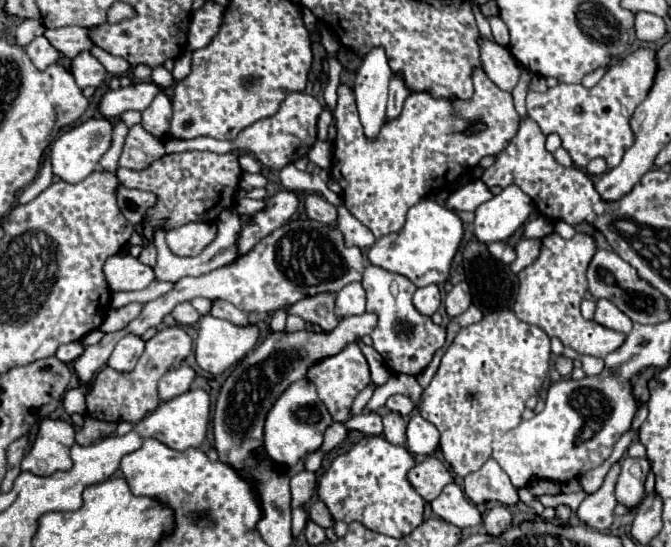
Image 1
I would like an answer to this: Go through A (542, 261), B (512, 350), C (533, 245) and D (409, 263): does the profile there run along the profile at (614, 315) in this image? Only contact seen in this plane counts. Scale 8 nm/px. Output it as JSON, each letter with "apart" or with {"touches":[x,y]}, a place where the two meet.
{"A":{"touches":[609,328]},"B":"apart","C":"apart","D":"apart"}

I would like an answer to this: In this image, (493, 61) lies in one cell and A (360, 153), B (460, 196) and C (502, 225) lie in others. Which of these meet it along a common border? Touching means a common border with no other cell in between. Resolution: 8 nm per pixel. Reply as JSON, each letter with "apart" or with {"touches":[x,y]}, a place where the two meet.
{"A":{"touches":[493,81]},"B":"apart","C":"apart"}

